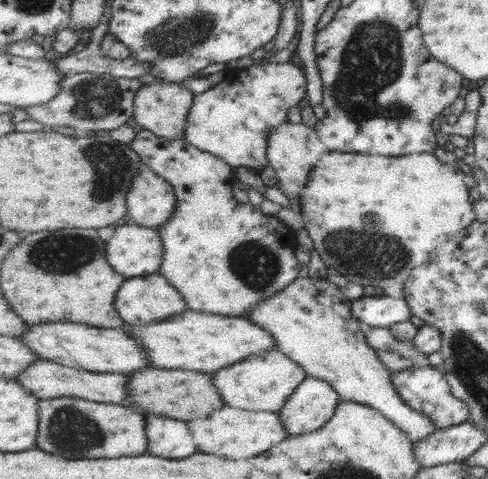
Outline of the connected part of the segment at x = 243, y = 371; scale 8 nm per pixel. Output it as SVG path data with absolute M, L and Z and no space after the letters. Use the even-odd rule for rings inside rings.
M276 348L272 351L264 351L262 355L252 355L240 363L228 365L212 373L212 376L214 376L214 384L220 388L220 394L226 405L240 409L280 412L308 375L300 364Z

